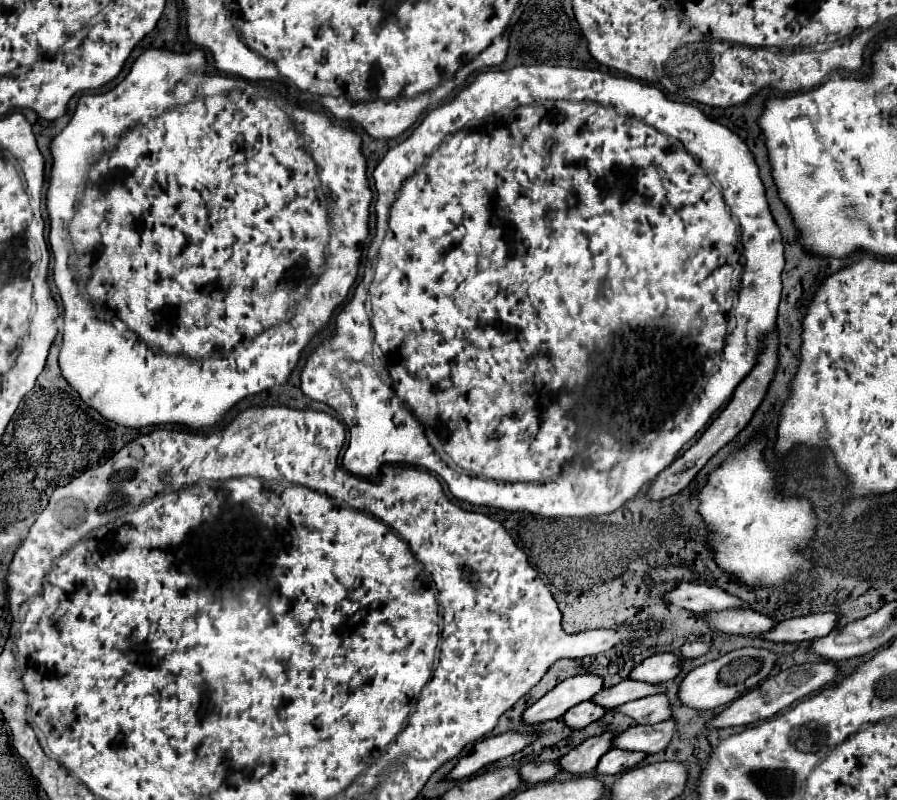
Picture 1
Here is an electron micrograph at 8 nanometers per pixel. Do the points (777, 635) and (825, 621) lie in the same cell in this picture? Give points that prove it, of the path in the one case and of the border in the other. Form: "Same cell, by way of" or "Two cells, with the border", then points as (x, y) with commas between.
Same cell, by way of (796, 629)

